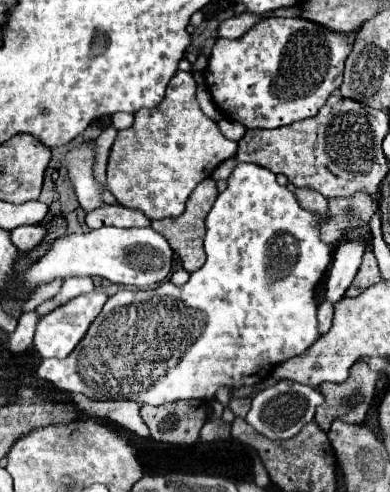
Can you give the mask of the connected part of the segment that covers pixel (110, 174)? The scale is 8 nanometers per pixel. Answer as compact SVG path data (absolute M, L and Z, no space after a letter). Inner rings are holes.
M177 71L171 79L171 85L167 87L165 99L153 107L153 109L139 109L135 113L135 123L129 129L123 129L117 133L117 139L109 153L107 163L107 189L113 193L113 197L131 209L143 211L149 219L165 219L165 217L177 217L185 211L185 203L195 189L197 183L211 177L213 169L223 163L225 159L233 157L237 153L237 143L229 141L217 127L215 121L205 117L205 113L199 109L199 103L195 99L197 83L191 73Z

